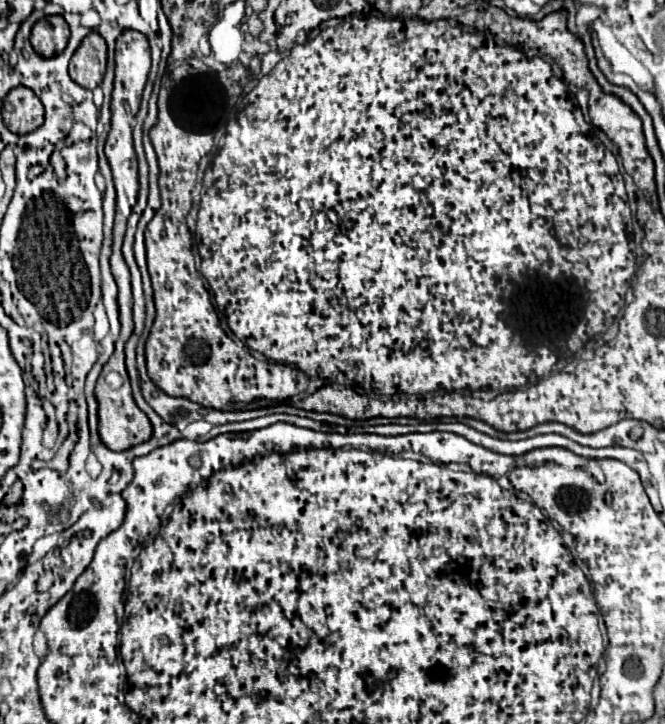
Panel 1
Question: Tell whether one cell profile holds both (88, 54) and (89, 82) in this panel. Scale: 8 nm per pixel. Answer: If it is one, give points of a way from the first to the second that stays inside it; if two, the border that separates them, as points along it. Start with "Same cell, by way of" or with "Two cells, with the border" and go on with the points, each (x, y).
Same cell, by way of (88, 68)

